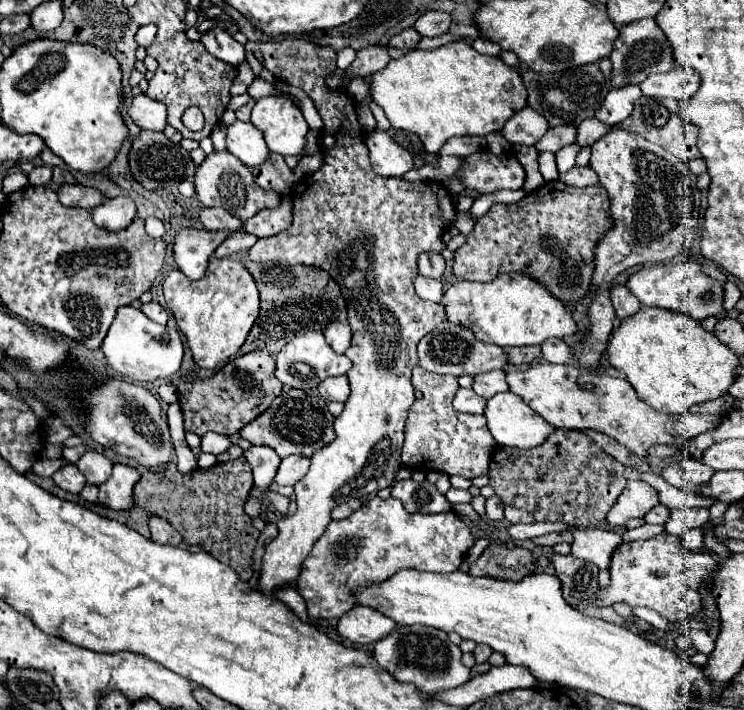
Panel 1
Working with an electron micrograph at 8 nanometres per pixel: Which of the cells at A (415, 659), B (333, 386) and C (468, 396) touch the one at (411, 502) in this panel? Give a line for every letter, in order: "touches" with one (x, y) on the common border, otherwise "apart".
A: apart
B: apart
C: apart

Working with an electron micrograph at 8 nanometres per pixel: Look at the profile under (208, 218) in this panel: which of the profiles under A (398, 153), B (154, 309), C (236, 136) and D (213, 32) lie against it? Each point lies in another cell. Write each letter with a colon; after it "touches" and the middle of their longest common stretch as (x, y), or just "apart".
A: apart
B: apart
C: apart
D: apart

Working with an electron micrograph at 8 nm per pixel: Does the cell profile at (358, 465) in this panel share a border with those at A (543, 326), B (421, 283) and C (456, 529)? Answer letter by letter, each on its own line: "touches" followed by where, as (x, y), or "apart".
A: touches (444, 310)
B: touches (420, 296)
C: touches (310, 552)

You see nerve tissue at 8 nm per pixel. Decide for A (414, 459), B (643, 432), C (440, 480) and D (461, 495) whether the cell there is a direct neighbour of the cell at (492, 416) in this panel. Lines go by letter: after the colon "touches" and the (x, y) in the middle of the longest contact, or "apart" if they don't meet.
A: touches (490, 431)
B: touches (532, 408)
C: apart
D: apart

